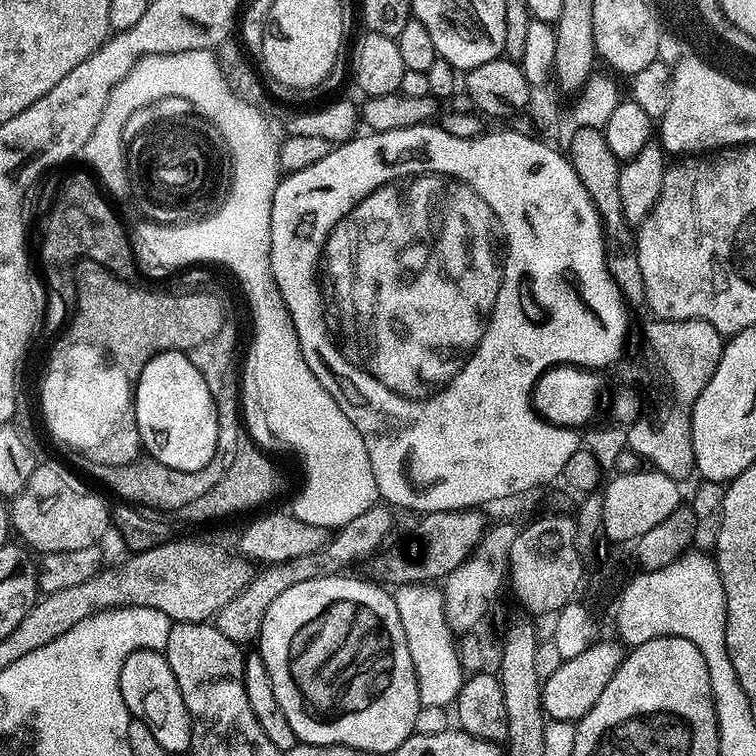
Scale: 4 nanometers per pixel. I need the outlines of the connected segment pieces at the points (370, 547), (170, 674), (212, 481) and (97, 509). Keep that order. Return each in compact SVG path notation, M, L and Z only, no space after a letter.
M378 502L373 508L366 510L366 514L358 514L354 522L339 529L328 539L326 546L322 546L322 550L314 550L314 554L301 554L299 558L290 558L281 564L261 567L253 575L252 581L216 613L214 617L216 628L222 630L226 638L230 638L238 645L248 646L251 640L253 643L260 635L262 618L266 610L270 610L270 602L274 602L274 598L278 598L282 590L290 590L290 586L298 586L298 582L310 582L314 578L339 576L345 570L351 569L348 567L355 560L360 560L363 556L371 557L385 543L383 540L387 538L388 531L392 528L392 515L394 512L391 507Z
M142 650L130 654L130 658L126 658L126 662L122 666L120 689L129 713L135 719L146 722L146 726L150 726L154 738L158 738L158 742L162 742L162 746L166 746L169 754L187 753L191 749L190 714L186 710L186 702L182 702L182 694L178 690L178 682L174 678L174 670L170 670L163 652Z
M142 458L127 464L92 464L90 470L120 496L118 498L121 501L156 510L184 510L190 502L194 502L195 498L200 498L210 490L211 486L216 486L220 479L214 478L210 462L202 470L182 471L167 467L151 458Z
M40 462L26 486L11 501L10 524L15 535L17 532L29 549L37 548L37 553L83 550L85 546L100 544L103 536L110 532L110 508L66 465Z

